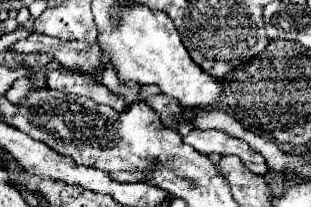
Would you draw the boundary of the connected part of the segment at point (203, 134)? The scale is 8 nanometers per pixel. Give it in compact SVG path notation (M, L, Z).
M195 128L187 138L183 138L185 144L193 146L197 152L203 152L205 156L209 154L233 154L247 164L247 168L255 174L271 174L271 168L267 166L263 154L255 152L247 142L233 138L221 130L199 130Z

